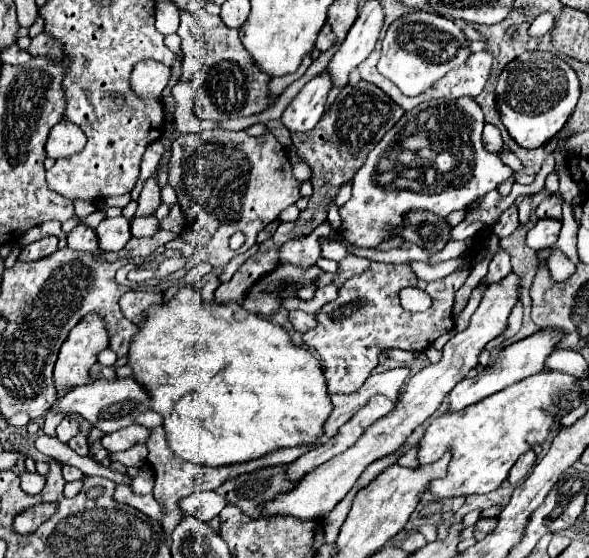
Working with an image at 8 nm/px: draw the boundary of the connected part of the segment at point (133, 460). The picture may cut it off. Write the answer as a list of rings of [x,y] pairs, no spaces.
[[[139,443],[139,445],[135,445],[123,453],[109,455],[109,459],[117,461],[125,467],[141,467],[141,465],[145,465],[145,459],[147,459],[147,447],[145,447],[145,443]]]

